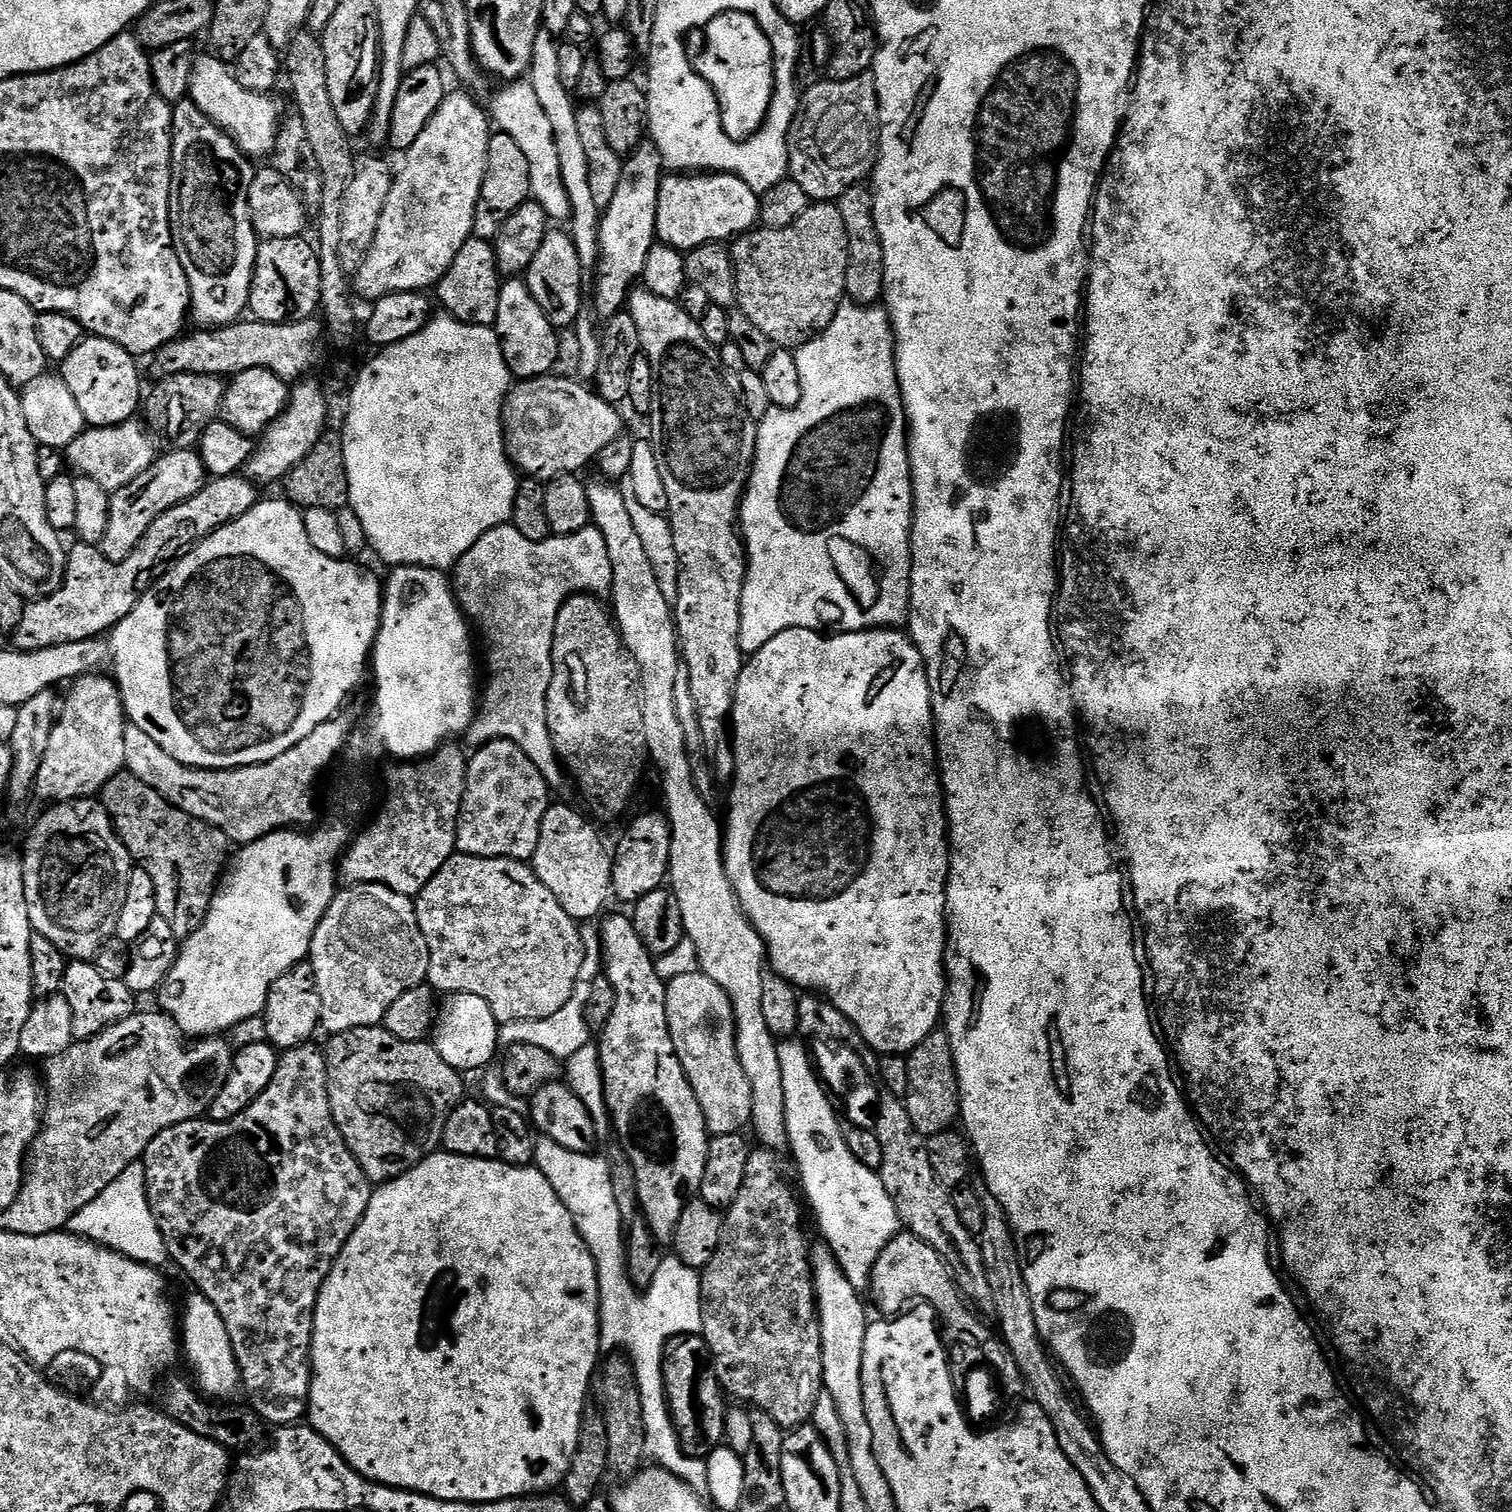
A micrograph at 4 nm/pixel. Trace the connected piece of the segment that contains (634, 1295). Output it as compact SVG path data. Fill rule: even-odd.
M540 1138L536 1141L534 1164L550 1182L550 1186L554 1186L554 1194L562 1198L566 1210L570 1210L574 1226L578 1234L582 1234L596 1263L600 1287L600 1347L604 1350L626 1350L628 1359L632 1361L642 1402L647 1459L674 1474L693 1492L707 1493L708 1465L701 1457L687 1456L682 1450L676 1427L672 1424L672 1415L668 1413L662 1378L664 1348L669 1340L675 1336L703 1333L700 1272L677 1260L675 1255L668 1254L660 1261L654 1282L639 1292L628 1277L628 1263L624 1257L624 1229L617 1203L614 1202L610 1166L605 1157L600 1154L571 1152L558 1146L558 1142Z

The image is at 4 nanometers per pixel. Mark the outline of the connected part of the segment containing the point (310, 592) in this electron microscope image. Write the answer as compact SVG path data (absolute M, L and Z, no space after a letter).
M281 498L281 500L261 499L249 512L242 514L242 518L232 520L224 528L219 528L217 532L211 532L195 548L189 548L183 554L185 556L153 588L148 586L143 589L141 598L134 606L134 610L130 610L130 614L126 614L126 618L122 618L122 622L118 622L107 637L107 640L109 639L108 652L112 655L112 669L110 669L110 672L116 681L116 687L119 688L120 697L124 702L125 717L134 726L138 726L138 730L150 734L150 738L154 738L154 742L158 742L158 746L162 746L162 750L166 750L166 754L170 754L170 758L182 762L188 768L245 768L246 766L270 762L274 758L278 758L278 754L286 754L286 750L290 750L290 746L298 746L298 742L302 742L302 738L306 738L306 734L314 734L314 730L318 730L318 726L322 726L328 720L333 719L343 709L340 707L343 706L344 699L359 686L360 679L366 676L366 669L370 664L370 653L380 629L380 615L384 605L384 589L381 577L378 578L374 573L367 572L366 569L359 568L356 564L351 564L348 558L335 560L326 554L321 554L310 542L310 538L306 538L306 526L304 525L301 509L284 498Z

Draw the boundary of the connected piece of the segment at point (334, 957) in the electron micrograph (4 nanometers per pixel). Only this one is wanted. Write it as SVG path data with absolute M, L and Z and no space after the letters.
M353 884L337 891L326 914L318 922L318 930L314 930L307 959L312 965L320 995L320 1023L328 1034L383 1025L384 1015L391 1004L406 994L406 990L425 983L430 970L430 954L426 938L422 938L418 926L413 897L398 894L381 884Z

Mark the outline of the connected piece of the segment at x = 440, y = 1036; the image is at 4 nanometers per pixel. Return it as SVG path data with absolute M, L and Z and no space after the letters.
M453 992L439 1001L430 1040L449 1066L461 1074L469 1074L468 1072L476 1072L479 1068L487 1069L487 1064L492 1059L492 1063L497 1059L500 1029L501 1025L497 1024L494 1014L490 1014L490 1006L486 1006L482 998L476 994Z

